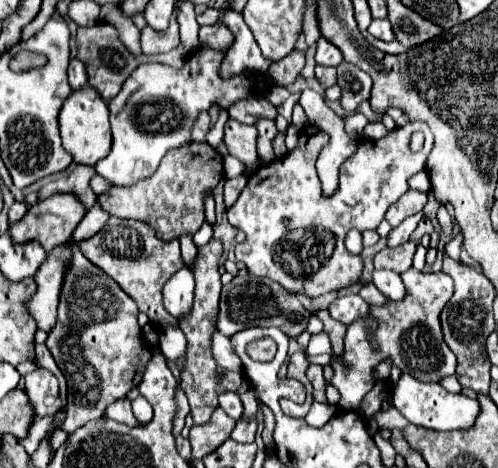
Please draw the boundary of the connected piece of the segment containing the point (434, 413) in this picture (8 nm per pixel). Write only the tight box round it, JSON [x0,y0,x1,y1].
[391,374,479,431]

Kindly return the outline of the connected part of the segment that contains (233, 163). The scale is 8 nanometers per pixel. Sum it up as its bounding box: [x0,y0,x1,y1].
[223,156,249,178]

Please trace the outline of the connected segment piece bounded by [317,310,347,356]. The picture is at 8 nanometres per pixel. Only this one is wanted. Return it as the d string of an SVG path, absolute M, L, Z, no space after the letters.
M321 310L321 312L317 312L317 316L319 316L319 320L323 322L323 326L325 326L325 334L329 336L329 340L331 340L331 346L333 346L333 354L343 354L343 336L345 336L345 326L343 324L339 324L339 322L335 322L335 320L331 320L331 316L327 314L327 310Z

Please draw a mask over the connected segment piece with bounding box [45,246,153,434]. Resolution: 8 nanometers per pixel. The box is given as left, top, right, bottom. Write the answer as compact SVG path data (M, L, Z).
M75 246L73 262L61 290L59 320L57 320L57 326L49 332L45 342L57 366L67 378L67 404L65 404L67 418L61 424L61 428L67 434L75 432L77 428L81 428L83 424L91 420L99 420L111 402L125 398L131 388L139 386L145 366L153 356L153 348L149 348L143 338L143 332L137 324L137 314L139 310L137 310L137 304L131 300L131 296L127 296L103 270L95 268Z

